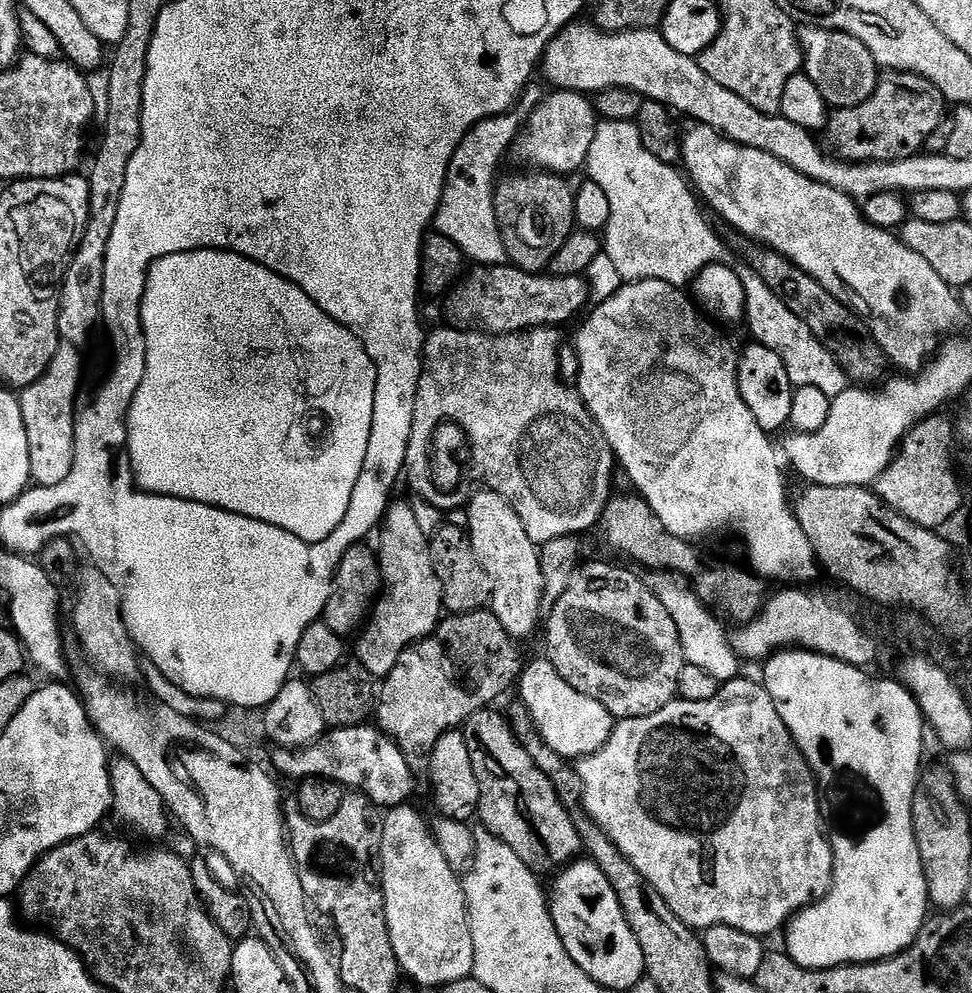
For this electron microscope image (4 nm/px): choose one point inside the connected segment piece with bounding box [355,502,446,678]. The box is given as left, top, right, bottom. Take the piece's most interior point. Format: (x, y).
(410, 606)

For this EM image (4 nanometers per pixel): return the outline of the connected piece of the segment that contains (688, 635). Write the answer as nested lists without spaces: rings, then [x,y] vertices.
[[[662,572],[651,578],[653,580],[650,580],[650,586],[662,602],[662,606],[670,610],[674,626],[678,626],[685,661],[706,670],[706,674],[714,674],[714,678],[721,682],[737,679],[741,675],[742,661],[732,646],[729,629],[724,629],[716,621],[717,613],[696,595],[687,579],[670,572]]]

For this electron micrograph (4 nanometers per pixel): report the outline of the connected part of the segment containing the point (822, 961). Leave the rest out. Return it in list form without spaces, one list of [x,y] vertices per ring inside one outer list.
[[[803,650],[778,652],[763,665],[763,668],[762,683],[768,689],[772,701],[776,703],[776,709],[782,722],[786,722],[786,726],[796,740],[796,745],[800,747],[802,754],[808,759],[809,766],[816,773],[817,781],[826,789],[822,796],[822,807],[836,854],[836,875],[832,877],[832,888],[828,895],[818,903],[803,908],[797,916],[792,917],[787,925],[788,945],[786,945],[786,951],[788,957],[794,962],[798,962],[798,966],[803,968],[837,968],[843,964],[877,964],[880,960],[888,960],[900,952],[908,951],[920,939],[921,932],[925,931],[924,919],[928,916],[928,908],[930,909],[928,882],[924,873],[924,863],[920,857],[920,847],[916,841],[914,818],[912,817],[914,794],[922,775],[920,763],[924,760],[924,732],[926,733],[924,712],[918,706],[912,693],[904,687],[899,679],[879,680],[878,677],[871,676],[871,671],[855,668],[852,664],[823,656],[817,652]]]

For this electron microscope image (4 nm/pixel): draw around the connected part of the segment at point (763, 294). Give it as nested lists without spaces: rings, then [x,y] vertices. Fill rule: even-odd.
[[[741,267],[739,274],[744,289],[748,292],[746,325],[748,324],[752,331],[751,339],[757,344],[764,344],[769,352],[780,355],[782,362],[786,364],[786,370],[789,371],[790,382],[796,388],[814,386],[822,390],[822,394],[833,398],[847,390],[850,387],[849,378],[824,341],[819,340],[810,330],[810,326],[806,326],[806,322],[802,322],[802,318],[798,318],[794,310],[790,310],[790,306],[786,306],[786,302],[766,286],[766,282],[753,268]]]

